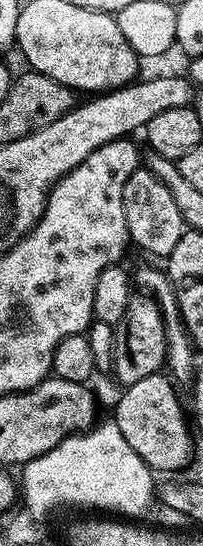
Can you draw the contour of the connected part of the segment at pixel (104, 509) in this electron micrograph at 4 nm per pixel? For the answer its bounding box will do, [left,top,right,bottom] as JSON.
[19,421,155,517]

